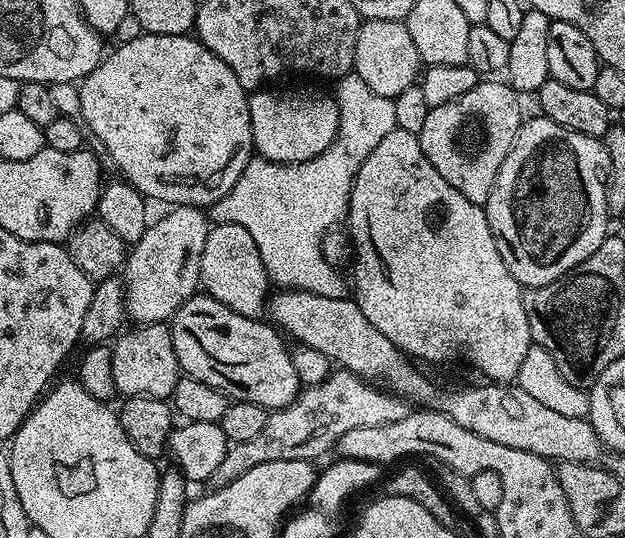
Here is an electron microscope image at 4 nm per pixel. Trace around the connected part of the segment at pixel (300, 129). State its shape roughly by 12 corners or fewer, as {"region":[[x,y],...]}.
{"region":[[328,95],[248,96],[252,146],[305,163],[336,139]]}

